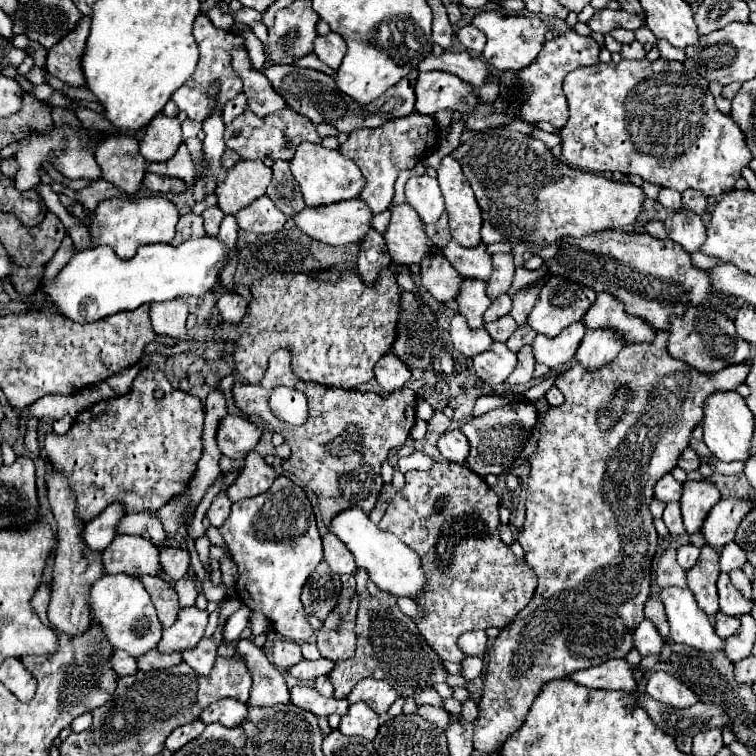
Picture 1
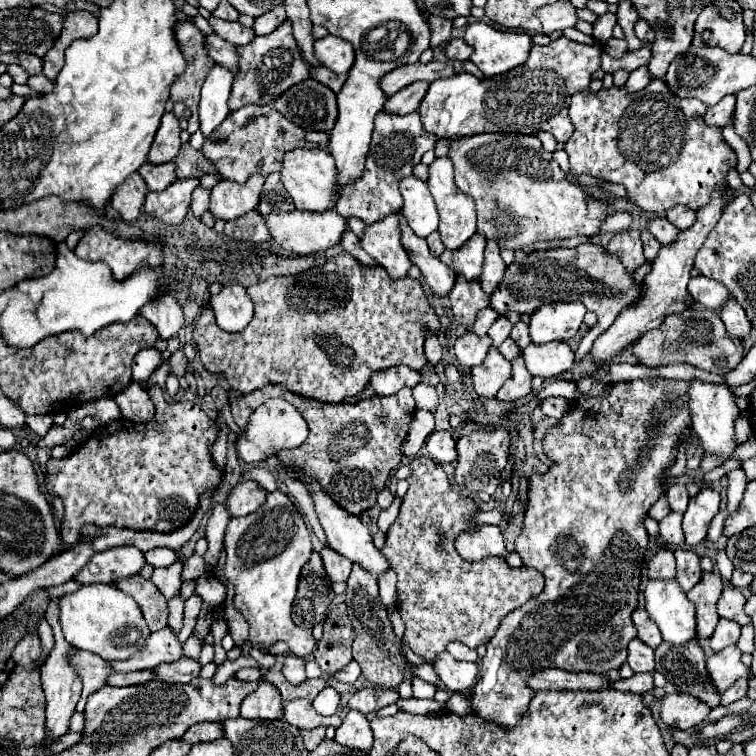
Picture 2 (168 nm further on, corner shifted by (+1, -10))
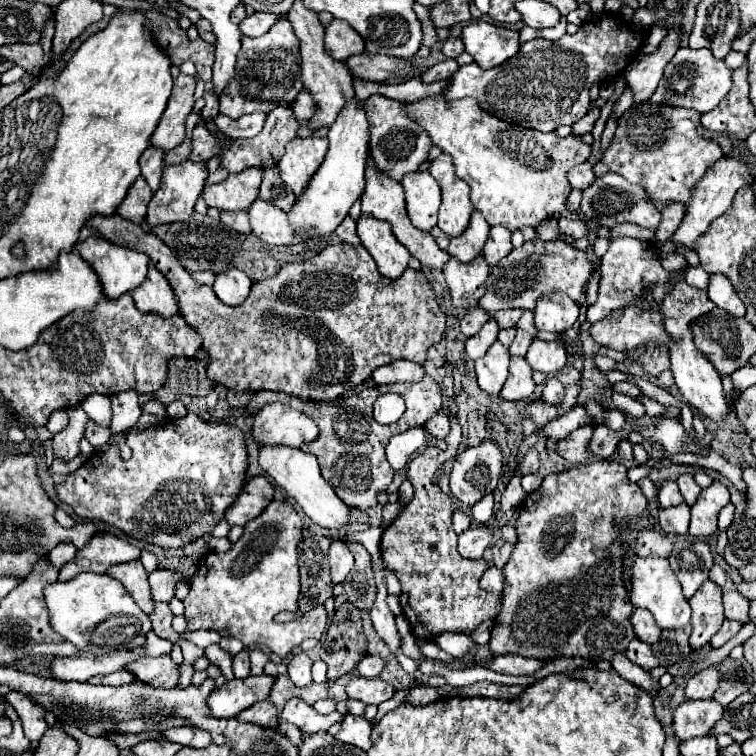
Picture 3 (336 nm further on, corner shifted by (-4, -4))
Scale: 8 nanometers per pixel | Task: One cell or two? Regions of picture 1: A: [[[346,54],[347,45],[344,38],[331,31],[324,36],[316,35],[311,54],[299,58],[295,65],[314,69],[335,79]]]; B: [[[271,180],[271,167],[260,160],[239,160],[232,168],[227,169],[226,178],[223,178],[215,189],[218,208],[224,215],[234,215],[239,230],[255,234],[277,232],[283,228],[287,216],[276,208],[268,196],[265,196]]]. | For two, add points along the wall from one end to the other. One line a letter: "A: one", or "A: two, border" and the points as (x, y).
A: two, border (313, 51), (321, 61), (336, 70)
B: two, border (264, 195), (257, 197), (233, 214)

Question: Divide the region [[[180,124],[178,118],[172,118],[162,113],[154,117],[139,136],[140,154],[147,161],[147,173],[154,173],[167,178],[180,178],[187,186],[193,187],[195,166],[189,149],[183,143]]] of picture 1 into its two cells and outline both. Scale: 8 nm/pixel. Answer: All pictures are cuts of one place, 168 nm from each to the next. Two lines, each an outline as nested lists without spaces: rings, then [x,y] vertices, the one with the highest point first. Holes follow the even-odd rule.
[[[160,113],[139,136],[140,154],[150,162],[166,162],[183,144],[180,120]]]
[[[183,143],[173,158],[169,158],[166,162],[147,163],[147,173],[154,173],[167,178],[180,178],[187,186],[193,187],[195,166],[189,149]]]

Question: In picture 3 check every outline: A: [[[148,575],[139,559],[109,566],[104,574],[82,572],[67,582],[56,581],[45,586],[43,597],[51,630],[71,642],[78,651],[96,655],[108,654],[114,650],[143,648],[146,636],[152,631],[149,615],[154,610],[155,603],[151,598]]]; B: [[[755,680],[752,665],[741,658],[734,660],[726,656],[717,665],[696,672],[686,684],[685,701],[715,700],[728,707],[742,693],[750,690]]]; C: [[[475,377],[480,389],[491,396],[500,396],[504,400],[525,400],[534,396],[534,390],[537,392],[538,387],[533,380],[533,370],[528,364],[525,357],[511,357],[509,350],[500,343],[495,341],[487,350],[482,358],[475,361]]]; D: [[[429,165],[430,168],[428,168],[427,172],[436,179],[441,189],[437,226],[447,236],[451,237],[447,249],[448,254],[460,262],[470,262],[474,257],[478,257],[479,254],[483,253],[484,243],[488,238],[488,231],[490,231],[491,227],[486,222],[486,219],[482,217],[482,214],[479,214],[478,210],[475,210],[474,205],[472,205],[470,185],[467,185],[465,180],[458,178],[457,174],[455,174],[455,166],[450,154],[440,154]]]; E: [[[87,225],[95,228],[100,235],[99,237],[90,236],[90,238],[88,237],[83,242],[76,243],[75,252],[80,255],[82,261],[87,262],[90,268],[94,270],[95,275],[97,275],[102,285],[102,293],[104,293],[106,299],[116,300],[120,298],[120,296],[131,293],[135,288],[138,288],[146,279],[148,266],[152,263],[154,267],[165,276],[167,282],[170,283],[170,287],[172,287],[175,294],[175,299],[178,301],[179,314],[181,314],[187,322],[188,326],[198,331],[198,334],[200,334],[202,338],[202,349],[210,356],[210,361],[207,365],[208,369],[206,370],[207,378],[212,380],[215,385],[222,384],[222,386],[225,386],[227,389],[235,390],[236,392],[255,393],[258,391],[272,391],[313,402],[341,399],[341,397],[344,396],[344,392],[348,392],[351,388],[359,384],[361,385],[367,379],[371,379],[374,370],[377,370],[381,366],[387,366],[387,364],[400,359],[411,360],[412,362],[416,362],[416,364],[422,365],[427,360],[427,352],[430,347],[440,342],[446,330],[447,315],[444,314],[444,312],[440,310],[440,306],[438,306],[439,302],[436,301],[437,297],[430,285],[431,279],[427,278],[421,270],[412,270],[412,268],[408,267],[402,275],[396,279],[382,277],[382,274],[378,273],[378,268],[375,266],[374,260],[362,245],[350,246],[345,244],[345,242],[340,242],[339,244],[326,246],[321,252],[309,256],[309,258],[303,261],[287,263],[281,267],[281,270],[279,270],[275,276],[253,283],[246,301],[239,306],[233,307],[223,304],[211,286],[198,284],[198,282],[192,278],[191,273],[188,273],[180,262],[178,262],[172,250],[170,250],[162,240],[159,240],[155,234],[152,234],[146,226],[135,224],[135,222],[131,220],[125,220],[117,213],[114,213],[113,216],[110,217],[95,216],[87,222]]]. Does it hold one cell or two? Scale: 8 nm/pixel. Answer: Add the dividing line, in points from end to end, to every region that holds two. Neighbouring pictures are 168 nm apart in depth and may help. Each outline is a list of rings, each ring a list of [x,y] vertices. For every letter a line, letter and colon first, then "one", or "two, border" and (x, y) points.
A: two, border (105, 573), (113, 577), (126, 590), (133, 601), (148, 615)
B: two, border (717, 665), (718, 683), (713, 691), (713, 698)
C: two, border (510, 356), (508, 375), (499, 395)
D: two, border (474, 208), (463, 231), (451, 237)
E: two, border (99, 237), (101, 236), (117, 245), (141, 251), (151, 262)

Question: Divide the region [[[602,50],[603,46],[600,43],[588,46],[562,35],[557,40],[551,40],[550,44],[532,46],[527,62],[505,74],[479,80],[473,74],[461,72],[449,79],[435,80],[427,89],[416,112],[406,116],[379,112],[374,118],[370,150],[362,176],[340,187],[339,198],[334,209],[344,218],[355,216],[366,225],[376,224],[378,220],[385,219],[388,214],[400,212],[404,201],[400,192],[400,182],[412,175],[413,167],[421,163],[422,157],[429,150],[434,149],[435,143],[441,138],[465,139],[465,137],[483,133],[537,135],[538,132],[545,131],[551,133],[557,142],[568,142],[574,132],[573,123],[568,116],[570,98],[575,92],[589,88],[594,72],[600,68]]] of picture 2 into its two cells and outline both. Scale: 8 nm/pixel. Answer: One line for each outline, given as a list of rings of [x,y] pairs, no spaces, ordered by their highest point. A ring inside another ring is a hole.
[[[562,35],[557,40],[551,40],[550,44],[532,46],[527,62],[505,74],[479,80],[473,74],[461,72],[449,79],[435,80],[427,89],[418,109],[421,123],[427,132],[438,139],[465,139],[483,133],[537,135],[538,132],[545,131],[551,133],[557,142],[566,143],[574,132],[573,123],[568,116],[570,98],[575,92],[589,88],[594,72],[600,68],[602,50],[600,43],[588,46]]]
[[[381,111],[375,115],[370,150],[362,176],[352,183],[340,187],[336,212],[344,218],[354,217],[366,225],[393,212],[400,212],[403,204],[400,182],[412,175],[413,167],[421,163],[422,157],[436,146],[438,137],[427,132],[421,123],[418,111],[406,116],[397,116]]]

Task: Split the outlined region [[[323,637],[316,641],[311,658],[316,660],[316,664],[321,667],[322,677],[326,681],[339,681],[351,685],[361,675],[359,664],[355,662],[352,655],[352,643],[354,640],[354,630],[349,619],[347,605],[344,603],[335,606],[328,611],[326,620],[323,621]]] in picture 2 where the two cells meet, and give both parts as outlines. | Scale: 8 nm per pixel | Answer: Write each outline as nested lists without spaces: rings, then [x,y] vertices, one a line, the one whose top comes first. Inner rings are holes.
[[[342,603],[329,610],[323,623],[323,637],[316,641],[311,658],[316,660],[323,674],[329,674],[343,669],[354,660],[354,630],[347,605]]]
[[[353,660],[350,664],[347,664],[343,669],[337,671],[337,672],[332,672],[329,674],[324,673],[322,675],[323,679],[326,681],[330,681],[331,683],[333,681],[339,681],[339,682],[344,682],[344,684],[351,685],[353,684],[357,678],[361,675],[361,669],[359,664]]]

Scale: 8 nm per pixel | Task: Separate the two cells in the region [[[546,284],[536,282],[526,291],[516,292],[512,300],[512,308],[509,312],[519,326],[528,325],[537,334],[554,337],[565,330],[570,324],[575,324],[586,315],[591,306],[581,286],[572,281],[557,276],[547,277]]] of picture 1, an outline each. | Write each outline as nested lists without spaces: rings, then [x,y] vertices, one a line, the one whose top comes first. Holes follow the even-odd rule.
[[[557,276],[547,278],[527,318],[527,325],[537,334],[554,337],[570,324],[580,321],[591,302],[578,284]]]
[[[536,282],[526,291],[516,292],[512,300],[512,308],[509,312],[519,326],[527,325],[527,318],[537,302],[538,294],[543,284]]]

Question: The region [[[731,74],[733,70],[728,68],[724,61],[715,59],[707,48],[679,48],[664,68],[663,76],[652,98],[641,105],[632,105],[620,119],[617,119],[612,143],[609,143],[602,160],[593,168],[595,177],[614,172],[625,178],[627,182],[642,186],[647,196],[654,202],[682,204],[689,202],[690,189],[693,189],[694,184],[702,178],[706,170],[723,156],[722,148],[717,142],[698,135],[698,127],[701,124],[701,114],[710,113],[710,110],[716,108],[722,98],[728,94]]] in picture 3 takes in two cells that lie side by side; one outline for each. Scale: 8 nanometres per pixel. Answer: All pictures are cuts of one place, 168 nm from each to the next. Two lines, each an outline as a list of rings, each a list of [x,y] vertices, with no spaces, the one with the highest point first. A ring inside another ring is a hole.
[[[679,48],[664,68],[657,90],[649,101],[654,105],[694,110],[700,115],[710,113],[710,110],[716,108],[722,98],[728,94],[731,74],[733,70],[728,68],[724,61],[715,59],[709,49]]]
[[[650,101],[632,105],[617,119],[612,143],[594,166],[594,175],[614,172],[627,182],[642,186],[654,202],[685,204],[690,201],[690,189],[723,156],[717,142],[698,135],[700,124],[701,115],[694,110],[654,105]]]

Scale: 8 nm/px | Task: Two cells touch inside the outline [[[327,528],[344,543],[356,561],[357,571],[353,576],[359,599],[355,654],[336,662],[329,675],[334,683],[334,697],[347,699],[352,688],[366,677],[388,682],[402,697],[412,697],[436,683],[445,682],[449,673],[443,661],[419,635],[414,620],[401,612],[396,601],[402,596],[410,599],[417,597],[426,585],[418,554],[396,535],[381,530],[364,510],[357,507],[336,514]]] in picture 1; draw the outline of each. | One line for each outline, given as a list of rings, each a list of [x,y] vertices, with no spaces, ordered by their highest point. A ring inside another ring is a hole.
[[[354,507],[343,510],[332,518],[328,525],[329,533],[334,534],[351,552],[357,567],[367,570],[374,585],[395,597],[417,597],[426,585],[426,577],[420,563],[420,557],[401,542],[399,538],[381,530],[371,522],[364,510]]]
[[[357,567],[353,576],[356,578],[355,592],[359,599],[355,624],[357,647],[353,656],[336,662],[330,672],[334,697],[347,699],[352,688],[366,677],[388,682],[402,697],[412,697],[436,683],[445,682],[449,673],[443,661],[419,635],[414,620],[401,612],[397,597],[374,585],[363,568]]]

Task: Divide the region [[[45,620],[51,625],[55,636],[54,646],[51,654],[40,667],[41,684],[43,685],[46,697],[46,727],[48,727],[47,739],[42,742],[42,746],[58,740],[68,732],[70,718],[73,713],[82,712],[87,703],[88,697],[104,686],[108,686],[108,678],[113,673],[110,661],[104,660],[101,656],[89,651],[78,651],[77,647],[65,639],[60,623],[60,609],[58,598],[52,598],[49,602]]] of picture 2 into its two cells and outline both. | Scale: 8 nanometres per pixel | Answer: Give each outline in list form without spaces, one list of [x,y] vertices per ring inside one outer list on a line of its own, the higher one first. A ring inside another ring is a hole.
[[[52,598],[49,602],[47,612],[45,612],[45,620],[51,625],[53,635],[55,636],[54,646],[51,654],[40,667],[41,684],[43,685],[46,697],[46,727],[48,727],[47,739],[42,742],[42,746],[47,746],[50,743],[58,740],[68,732],[70,727],[70,718],[76,712],[78,700],[82,694],[82,678],[74,669],[71,660],[74,653],[78,652],[77,647],[65,639],[63,629],[60,623],[60,609],[58,598]]]
[[[78,651],[74,653],[71,660],[75,671],[82,678],[82,694],[76,706],[77,712],[84,713],[88,697],[104,686],[108,686],[108,678],[113,673],[110,661],[89,651]]]

